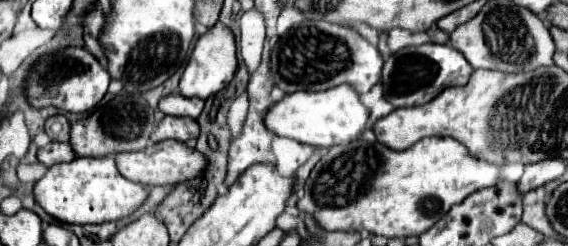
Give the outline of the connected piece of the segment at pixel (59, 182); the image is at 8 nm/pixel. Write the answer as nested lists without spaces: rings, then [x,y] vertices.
[[[113,156],[75,158],[69,164],[55,164],[35,184],[35,198],[47,214],[51,214],[55,220],[81,226],[127,218],[147,200],[147,196],[147,186],[131,182],[119,174]]]

